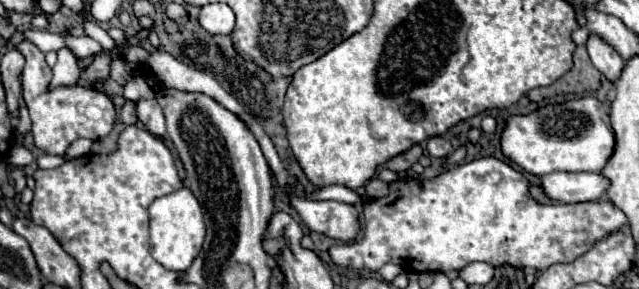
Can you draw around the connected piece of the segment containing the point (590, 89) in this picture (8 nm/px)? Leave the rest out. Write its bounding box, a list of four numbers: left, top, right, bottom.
[528,45,602,103]

